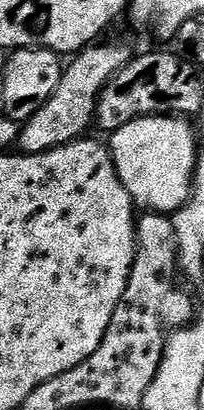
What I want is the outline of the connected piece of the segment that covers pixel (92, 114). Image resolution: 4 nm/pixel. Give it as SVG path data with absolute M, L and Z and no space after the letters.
M119 43L99 46L92 45L78 52L66 64L55 95L49 97L49 101L45 101L45 105L41 105L41 109L37 109L37 113L33 113L33 117L29 117L20 126L17 147L22 154L45 153L49 149L57 149L75 139L84 138L90 132L87 130L96 122L97 104L104 85L133 58L132 52L127 52Z

